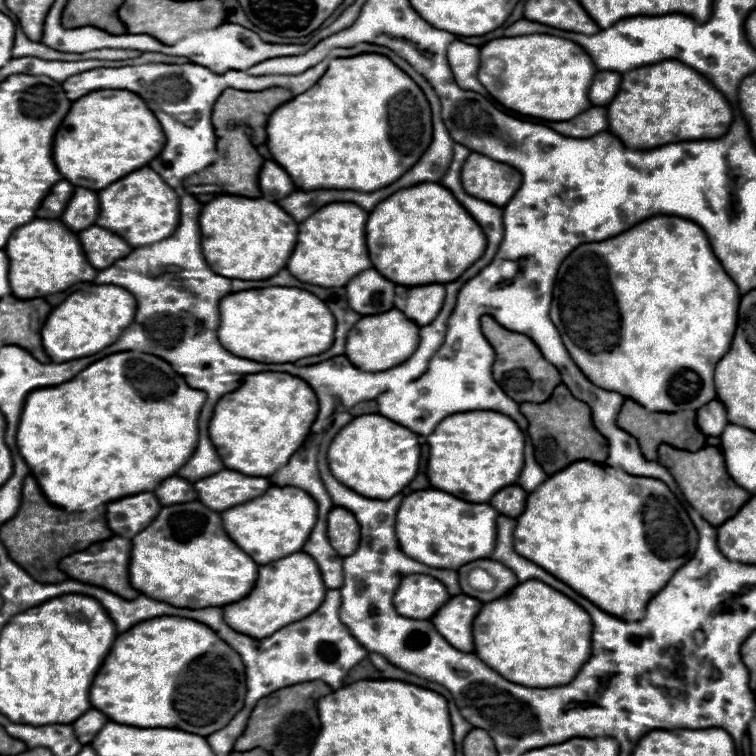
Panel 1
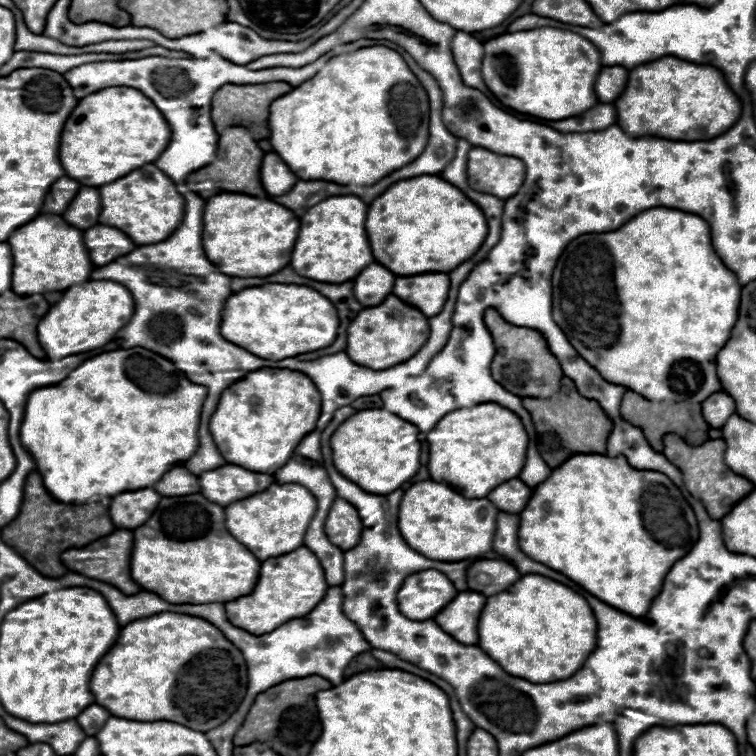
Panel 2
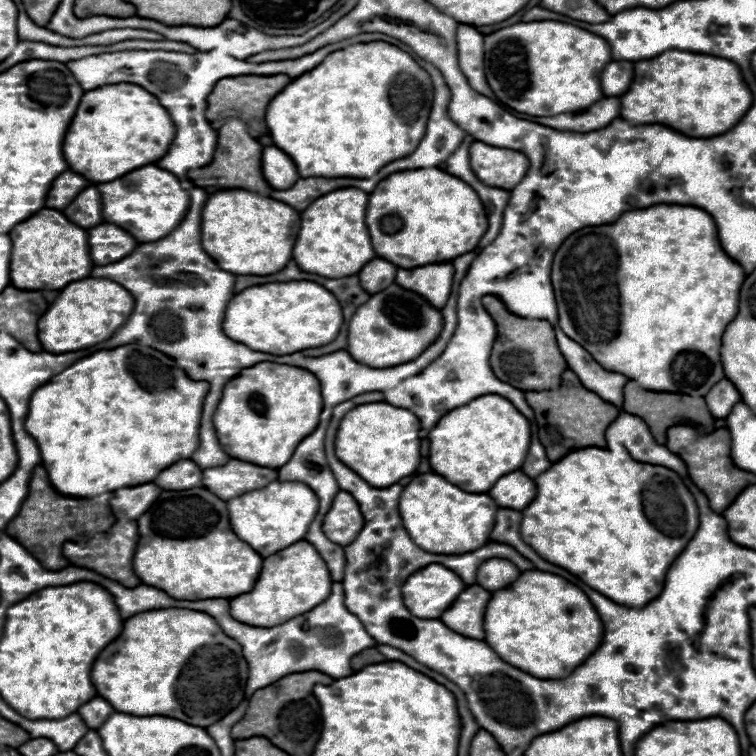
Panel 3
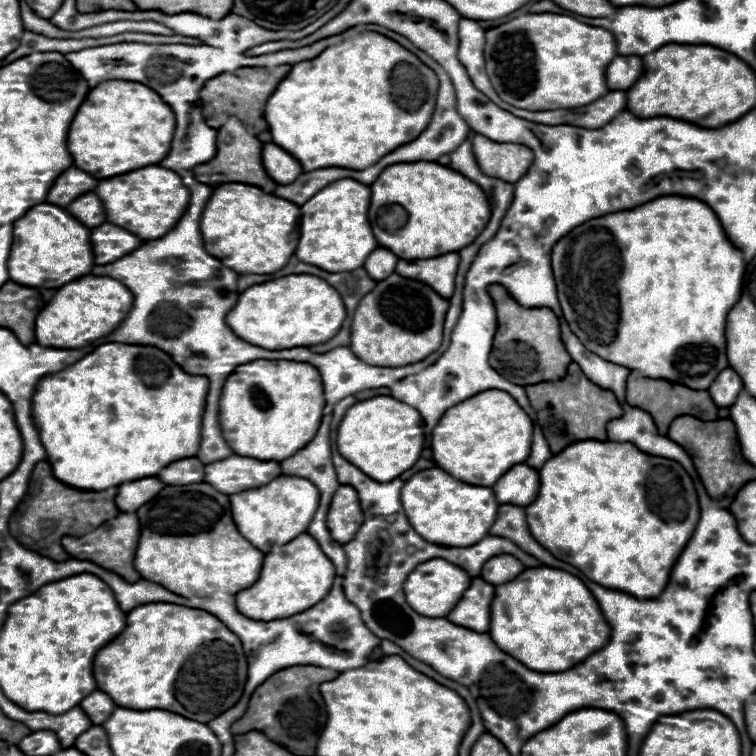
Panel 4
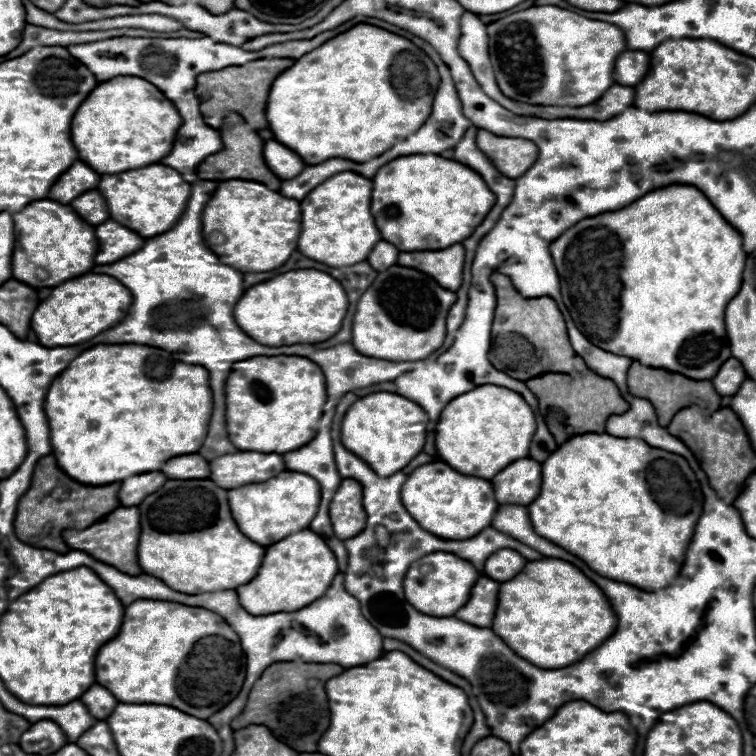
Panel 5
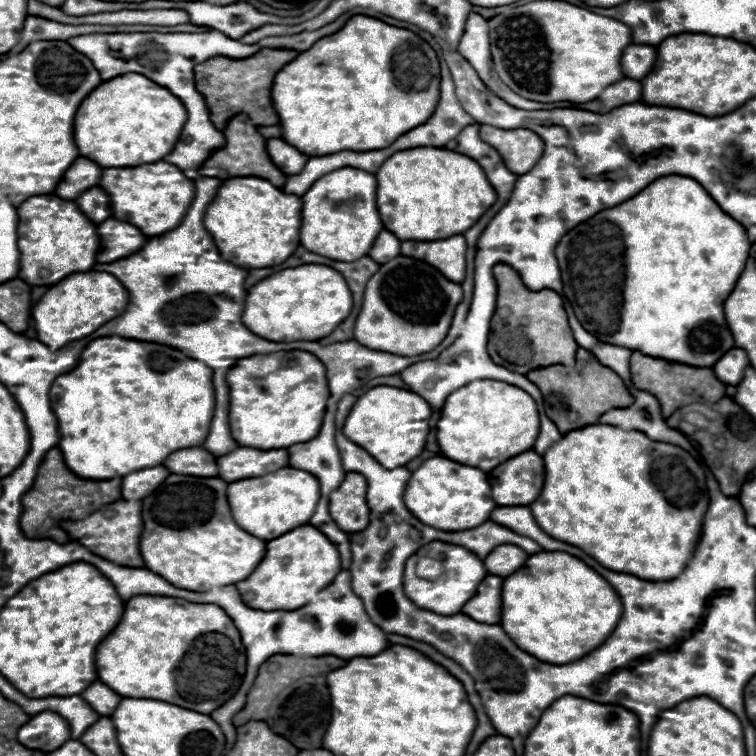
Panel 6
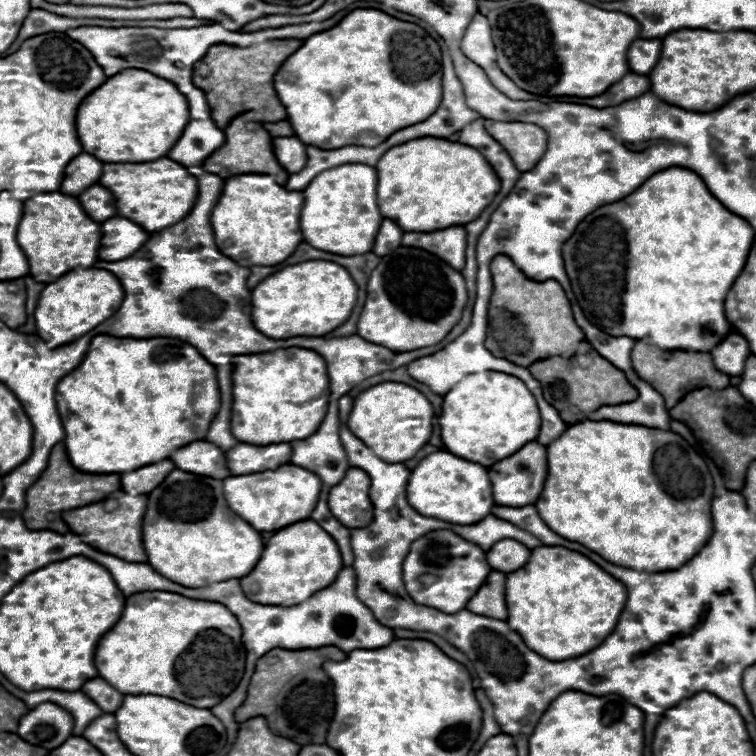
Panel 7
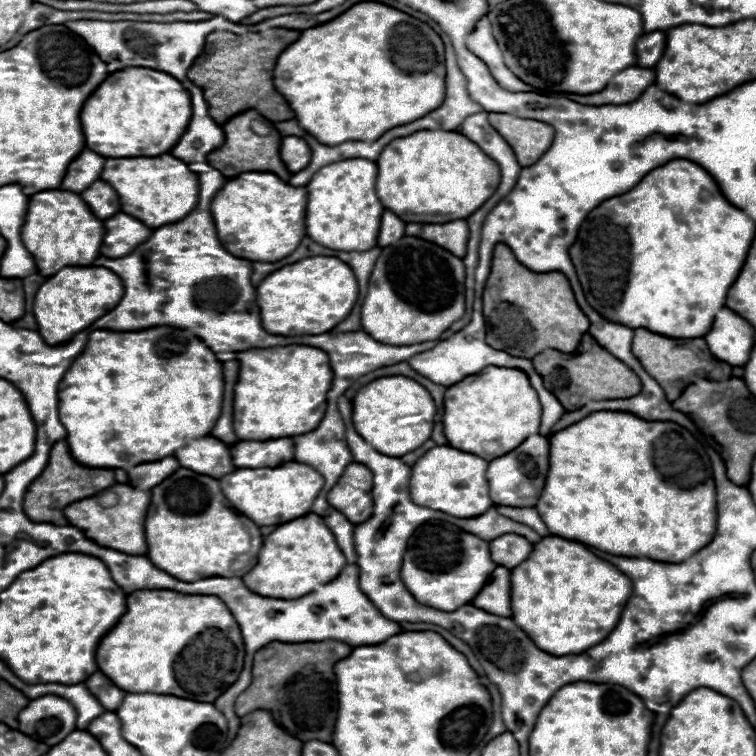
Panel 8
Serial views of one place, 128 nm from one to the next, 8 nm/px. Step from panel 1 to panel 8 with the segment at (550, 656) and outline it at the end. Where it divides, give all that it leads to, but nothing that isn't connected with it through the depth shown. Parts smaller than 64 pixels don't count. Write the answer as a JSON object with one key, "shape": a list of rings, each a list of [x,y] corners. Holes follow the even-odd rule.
{"shape":[[[546,536],[534,544],[532,554],[512,568],[512,618],[532,636],[544,652],[562,656],[582,652],[602,642],[618,624],[620,614],[632,594],[632,580],[610,562],[592,554],[584,544],[560,536]]]}

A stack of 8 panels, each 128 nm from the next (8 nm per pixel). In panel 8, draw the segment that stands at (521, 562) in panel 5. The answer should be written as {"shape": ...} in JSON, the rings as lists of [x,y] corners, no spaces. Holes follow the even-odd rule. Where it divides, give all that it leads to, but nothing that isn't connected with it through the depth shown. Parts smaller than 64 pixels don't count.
{"shape":[[[498,536],[496,540],[490,542],[490,552],[492,552],[492,560],[496,560],[498,566],[506,566],[506,568],[514,568],[520,562],[524,562],[530,552],[532,552],[532,544],[528,540],[524,540],[524,536]]]}

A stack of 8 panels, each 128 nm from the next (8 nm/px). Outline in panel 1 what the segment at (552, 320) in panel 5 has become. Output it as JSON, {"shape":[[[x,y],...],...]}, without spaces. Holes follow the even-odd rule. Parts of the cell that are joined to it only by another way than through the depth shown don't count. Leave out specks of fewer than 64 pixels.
{"shape":[[[482,316],[482,332],[486,336],[486,340],[494,346],[496,350],[496,360],[492,366],[494,372],[494,380],[500,384],[500,388],[518,404],[522,402],[544,402],[552,396],[552,390],[562,382],[560,380],[560,372],[554,364],[550,364],[540,348],[534,344],[532,338],[528,338],[526,334],[518,334],[512,330],[506,330],[504,326],[500,326],[492,316]]]}

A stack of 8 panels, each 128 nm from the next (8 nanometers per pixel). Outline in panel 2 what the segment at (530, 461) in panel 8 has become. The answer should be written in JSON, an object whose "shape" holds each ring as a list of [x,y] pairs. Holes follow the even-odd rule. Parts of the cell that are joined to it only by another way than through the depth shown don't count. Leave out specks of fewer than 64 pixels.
{"shape":[[[520,478],[516,480],[508,480],[504,484],[500,484],[498,488],[494,488],[488,494],[488,500],[492,504],[496,504],[498,510],[502,512],[516,512],[520,514],[524,510],[524,506],[528,504],[528,498],[532,496],[532,488],[526,486]]]}

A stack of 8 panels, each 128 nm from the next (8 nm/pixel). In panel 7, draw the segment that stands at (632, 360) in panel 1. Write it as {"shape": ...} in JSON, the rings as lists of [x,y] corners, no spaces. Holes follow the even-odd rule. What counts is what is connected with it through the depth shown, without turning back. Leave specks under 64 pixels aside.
{"shape":[[[672,166],[666,168],[662,172],[656,172],[654,176],[650,176],[636,192],[632,192],[630,196],[624,198],[626,206],[624,210],[616,210],[618,216],[622,216],[622,220],[616,220],[610,214],[610,210],[606,206],[600,206],[598,210],[594,210],[592,214],[588,214],[576,228],[576,232],[570,236],[570,240],[562,246],[562,256],[564,256],[564,266],[568,272],[568,278],[572,282],[572,290],[578,298],[578,304],[582,306],[582,310],[586,312],[586,316],[604,332],[612,334],[612,336],[632,336],[632,338],[644,338],[646,342],[664,348],[664,350],[712,350],[714,344],[718,344],[728,332],[730,332],[730,324],[726,322],[724,316],[724,298],[728,294],[728,290],[732,288],[734,280],[738,278],[738,274],[744,268],[746,256],[750,252],[752,246],[752,238],[754,238],[754,230],[748,222],[744,222],[744,218],[736,216],[734,212],[730,212],[728,208],[724,208],[724,204],[720,200],[716,200],[712,196],[712,192],[708,190],[708,186],[704,184],[704,180],[688,170],[688,168],[680,168],[680,166]]]}

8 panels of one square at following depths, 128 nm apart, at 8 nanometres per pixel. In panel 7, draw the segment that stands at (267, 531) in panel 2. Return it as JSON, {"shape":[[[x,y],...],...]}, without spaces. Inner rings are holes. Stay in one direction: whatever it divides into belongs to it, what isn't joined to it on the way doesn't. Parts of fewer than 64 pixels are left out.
{"shape":[[[284,464],[268,472],[224,478],[224,498],[242,520],[248,520],[248,524],[252,524],[252,528],[270,532],[310,518],[318,501],[320,486],[322,482],[310,470],[304,470],[300,466],[294,468],[294,464]]]}

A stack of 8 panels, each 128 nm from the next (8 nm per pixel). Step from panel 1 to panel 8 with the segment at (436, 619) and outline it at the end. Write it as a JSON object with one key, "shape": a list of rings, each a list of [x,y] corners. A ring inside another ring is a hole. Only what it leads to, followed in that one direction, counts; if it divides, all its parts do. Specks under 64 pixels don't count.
{"shape":[[[498,566],[496,572],[492,572],[492,580],[484,586],[484,592],[472,600],[476,608],[488,610],[498,616],[512,616],[512,606],[510,606],[510,570],[504,566]]]}

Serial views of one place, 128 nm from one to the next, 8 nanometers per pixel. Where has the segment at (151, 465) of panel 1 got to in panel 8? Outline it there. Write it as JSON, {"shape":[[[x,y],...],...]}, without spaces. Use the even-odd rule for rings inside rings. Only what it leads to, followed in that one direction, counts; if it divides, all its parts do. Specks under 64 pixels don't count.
{"shape":[[[152,326],[138,332],[114,332],[114,330],[94,330],[88,334],[88,342],[82,350],[82,354],[72,362],[68,372],[64,374],[60,382],[60,422],[66,428],[66,442],[70,446],[70,452],[76,462],[92,468],[132,468],[142,462],[162,460],[166,456],[172,456],[178,448],[186,446],[188,442],[196,438],[204,438],[212,432],[220,412],[222,412],[222,398],[224,398],[224,366],[216,358],[216,354],[190,330],[174,328],[174,326]]]}

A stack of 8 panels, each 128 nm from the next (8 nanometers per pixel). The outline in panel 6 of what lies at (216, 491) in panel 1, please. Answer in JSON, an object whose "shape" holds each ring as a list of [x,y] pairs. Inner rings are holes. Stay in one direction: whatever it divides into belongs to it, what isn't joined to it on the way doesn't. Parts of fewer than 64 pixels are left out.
{"shape":[[[240,446],[218,458],[218,476],[228,482],[264,476],[288,466],[288,450],[256,450]]]}

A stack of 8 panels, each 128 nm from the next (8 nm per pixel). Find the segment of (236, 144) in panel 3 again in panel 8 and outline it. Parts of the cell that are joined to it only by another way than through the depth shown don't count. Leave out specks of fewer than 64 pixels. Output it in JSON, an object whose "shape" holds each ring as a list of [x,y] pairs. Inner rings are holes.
{"shape":[[[246,110],[242,114],[236,114],[232,116],[226,124],[222,124],[222,130],[224,130],[224,144],[210,152],[208,154],[208,164],[216,170],[220,170],[224,176],[236,176],[238,172],[246,172],[246,170],[268,170],[268,172],[274,172],[276,176],[280,176],[284,182],[290,180],[292,172],[286,168],[286,164],[282,162],[282,158],[278,156],[278,148],[280,148],[280,140],[282,136],[276,132],[276,134],[270,134],[270,136],[258,136],[252,132],[250,128],[250,122],[252,120],[258,120],[262,118],[260,112],[256,110]]]}

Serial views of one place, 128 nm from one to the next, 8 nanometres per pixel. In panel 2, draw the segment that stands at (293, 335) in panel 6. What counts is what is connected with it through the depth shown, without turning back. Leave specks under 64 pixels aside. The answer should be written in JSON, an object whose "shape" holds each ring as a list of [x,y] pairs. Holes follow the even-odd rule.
{"shape":[[[264,284],[234,292],[226,300],[220,332],[226,340],[256,356],[284,360],[330,346],[336,340],[338,324],[334,304],[320,292],[298,284]]]}

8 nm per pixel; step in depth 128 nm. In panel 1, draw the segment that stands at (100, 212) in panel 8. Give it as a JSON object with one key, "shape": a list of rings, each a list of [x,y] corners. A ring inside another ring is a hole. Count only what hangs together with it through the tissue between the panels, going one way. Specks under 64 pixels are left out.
{"shape":[[[76,188],[74,196],[70,198],[64,214],[60,220],[74,232],[80,232],[88,226],[92,226],[98,218],[100,204],[98,204],[98,194],[88,190],[88,188]]]}

